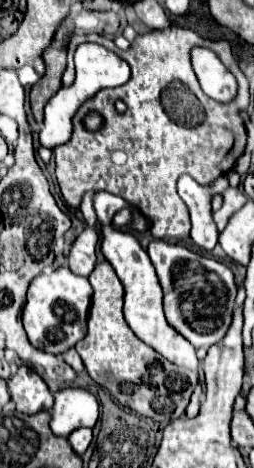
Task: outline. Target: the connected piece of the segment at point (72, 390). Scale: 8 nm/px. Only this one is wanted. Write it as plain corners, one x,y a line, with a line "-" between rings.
67,387
55,393
55,405
51,409
51,431
59,437
69,437
79,427
93,429
99,417
99,401
97,397
81,387

